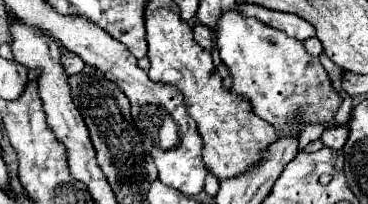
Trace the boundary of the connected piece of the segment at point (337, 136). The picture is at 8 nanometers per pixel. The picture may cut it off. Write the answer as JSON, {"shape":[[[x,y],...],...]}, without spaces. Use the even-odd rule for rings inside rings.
{"shape":[[[338,125],[338,127],[334,127],[334,129],[326,129],[326,131],[322,133],[322,137],[320,137],[320,141],[324,143],[324,147],[336,149],[336,151],[344,147],[346,139],[348,139],[348,129],[346,129],[344,125]]]}

